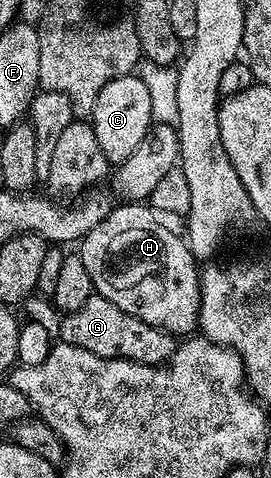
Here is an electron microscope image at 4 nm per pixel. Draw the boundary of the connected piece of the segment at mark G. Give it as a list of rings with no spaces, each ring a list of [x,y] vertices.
[[[99,294],[87,298],[73,312],[61,315],[59,339],[65,344],[90,350],[90,354],[98,354],[98,358],[133,360],[143,364],[164,363],[172,357],[178,343],[177,337],[171,332],[150,326],[150,322],[142,322],[142,318],[134,318],[134,314],[126,314],[126,310],[114,306],[114,302]]]

